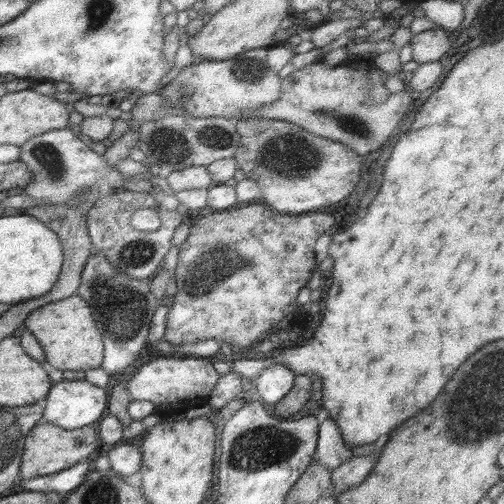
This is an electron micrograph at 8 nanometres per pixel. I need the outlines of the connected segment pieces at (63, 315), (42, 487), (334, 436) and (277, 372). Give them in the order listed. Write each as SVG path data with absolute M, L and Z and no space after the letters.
M77 294L67 298L44 304L39 308L33 309L25 318L23 324L43 349L45 360L51 368L63 370L87 370L97 368L102 363L103 341L99 330L95 328L95 322L91 318L91 310L85 301Z
M82 458L76 464L60 472L20 479L23 491L65 493L75 490L85 480L85 474L92 469L92 458Z
M326 417L319 426L314 459L331 472L335 470L335 467L347 462L352 456L354 454L343 442L335 422Z
M273 363L263 369L253 380L255 382L255 392L265 405L275 404L281 400L289 389L293 386L295 374L288 369L285 364Z

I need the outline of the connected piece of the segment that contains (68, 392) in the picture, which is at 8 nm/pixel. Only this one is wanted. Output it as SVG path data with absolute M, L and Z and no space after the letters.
M66 380L52 383L47 396L42 422L73 430L96 424L104 414L108 403L103 388L84 380Z

